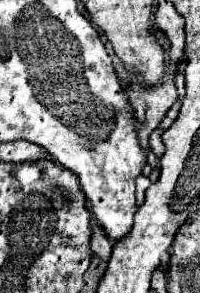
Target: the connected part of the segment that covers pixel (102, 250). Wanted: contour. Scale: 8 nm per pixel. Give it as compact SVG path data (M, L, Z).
M91 219L91 225L93 225L93 237L91 237L91 249L93 249L93 253L97 255L97 257L101 257L101 259L109 259L111 257L111 247L113 247L113 243L111 241L107 241L103 235L103 231L101 231L101 227L97 227L97 221L95 219Z

